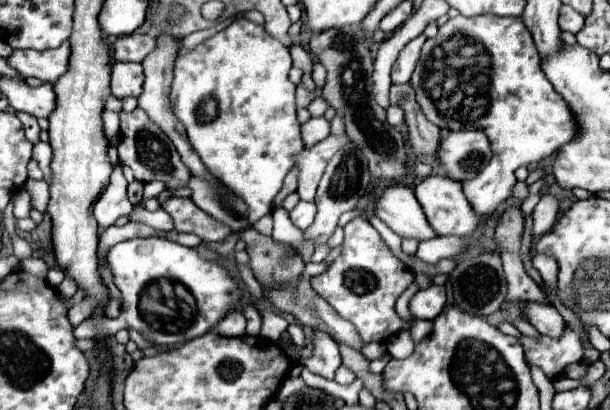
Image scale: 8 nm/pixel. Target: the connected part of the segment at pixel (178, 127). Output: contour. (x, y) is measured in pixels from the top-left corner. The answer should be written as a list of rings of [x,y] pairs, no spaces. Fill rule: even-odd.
[[[159,37],[157,43],[159,43],[159,47],[157,47],[153,53],[149,53],[149,55],[143,59],[143,63],[141,63],[143,69],[145,69],[145,83],[143,83],[143,93],[141,93],[141,97],[137,99],[137,101],[139,101],[139,109],[143,109],[143,111],[149,115],[149,119],[171,139],[171,143],[175,145],[175,149],[177,149],[177,153],[181,155],[183,163],[189,167],[191,175],[203,175],[203,179],[211,179],[211,183],[217,183],[217,179],[209,175],[207,167],[201,163],[199,155],[197,155],[195,149],[191,147],[191,143],[189,143],[189,139],[187,139],[187,135],[185,135],[185,127],[179,123],[179,119],[177,119],[177,117],[173,115],[173,111],[171,111],[171,103],[169,103],[171,67],[173,67],[175,55],[177,55],[177,45],[175,45],[173,37]]]

